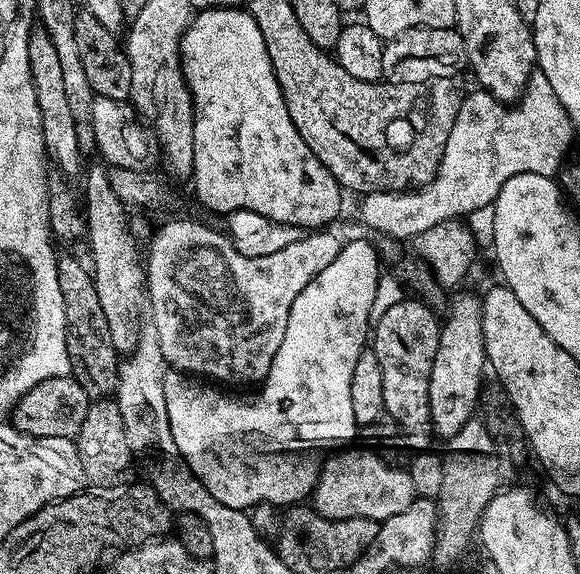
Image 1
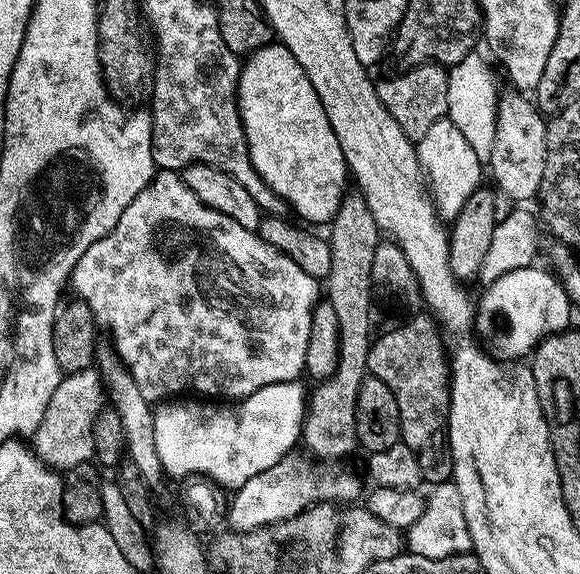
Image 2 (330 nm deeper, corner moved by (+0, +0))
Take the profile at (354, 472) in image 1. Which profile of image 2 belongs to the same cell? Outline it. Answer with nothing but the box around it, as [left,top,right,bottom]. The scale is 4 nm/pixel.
[226,454,361,532]

